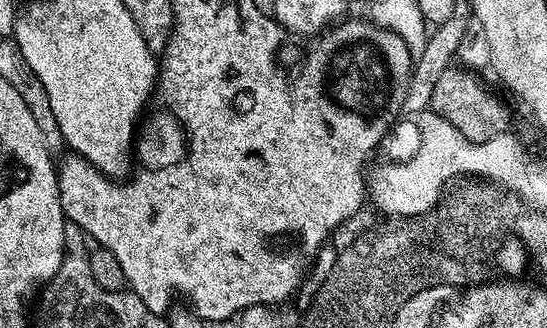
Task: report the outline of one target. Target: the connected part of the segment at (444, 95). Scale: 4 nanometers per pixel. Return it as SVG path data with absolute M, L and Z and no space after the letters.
M449 66L440 74L429 103L436 115L451 121L451 125L455 125L455 129L459 129L459 133L463 133L463 137L472 143L486 143L491 141L491 137L499 137L510 130L509 111L504 101L495 92L488 91L481 84L481 78L480 74L464 66Z

